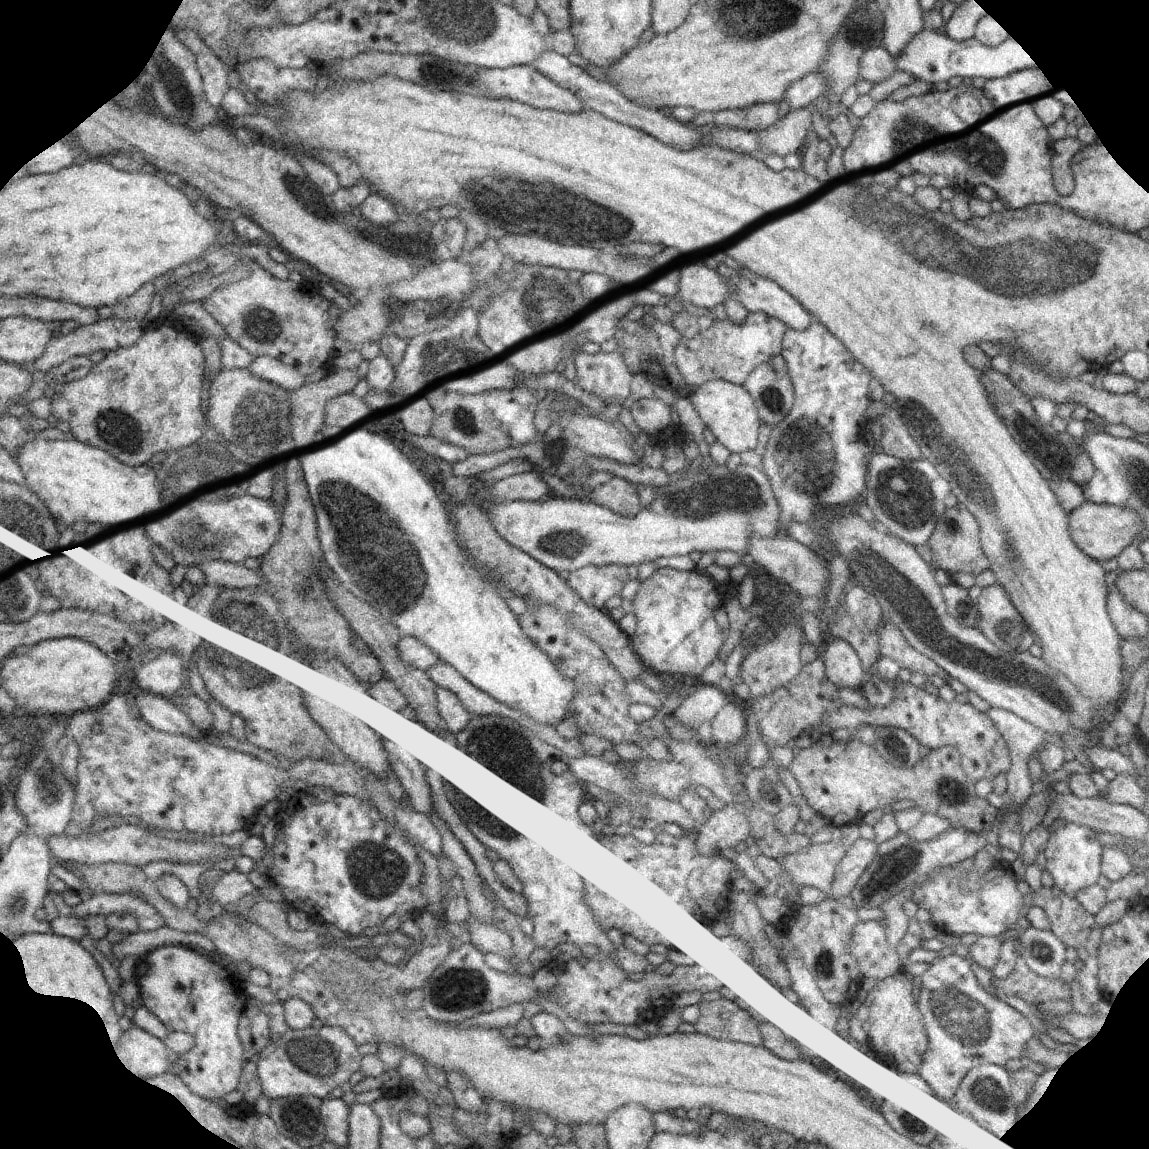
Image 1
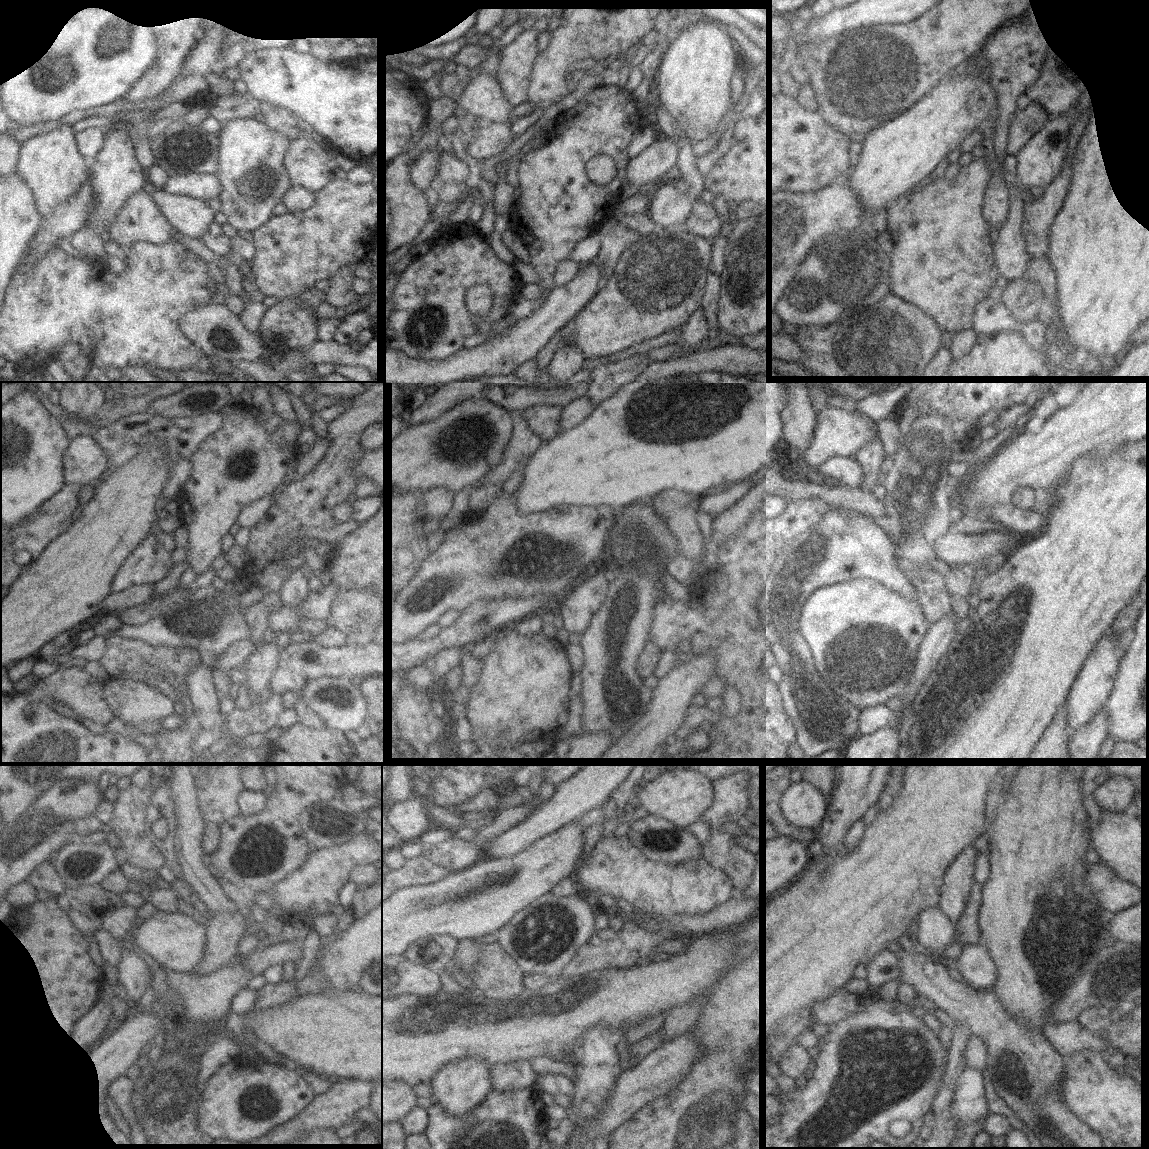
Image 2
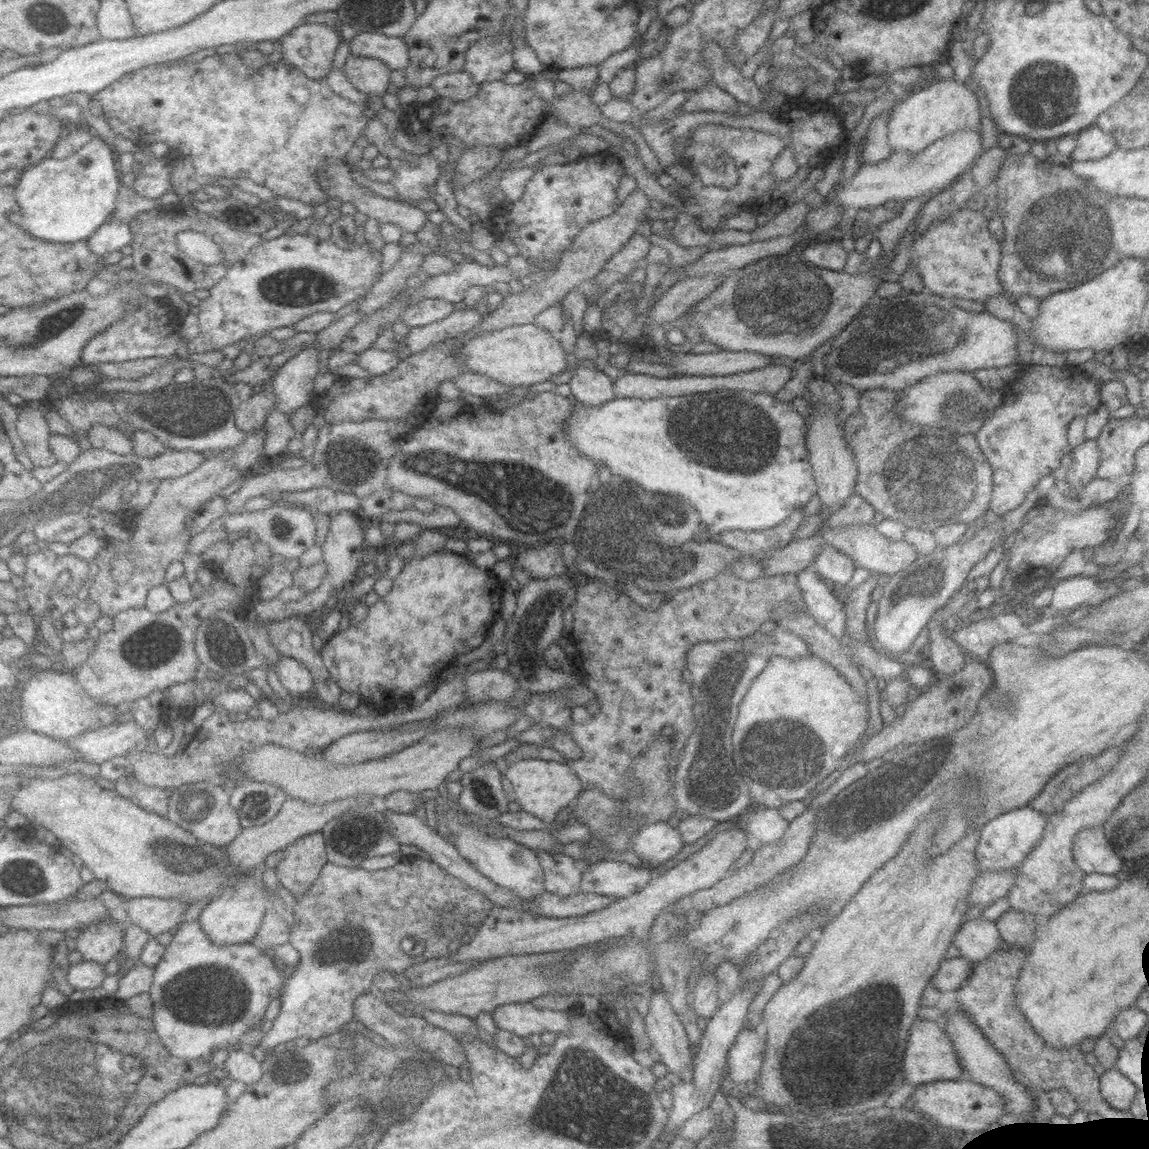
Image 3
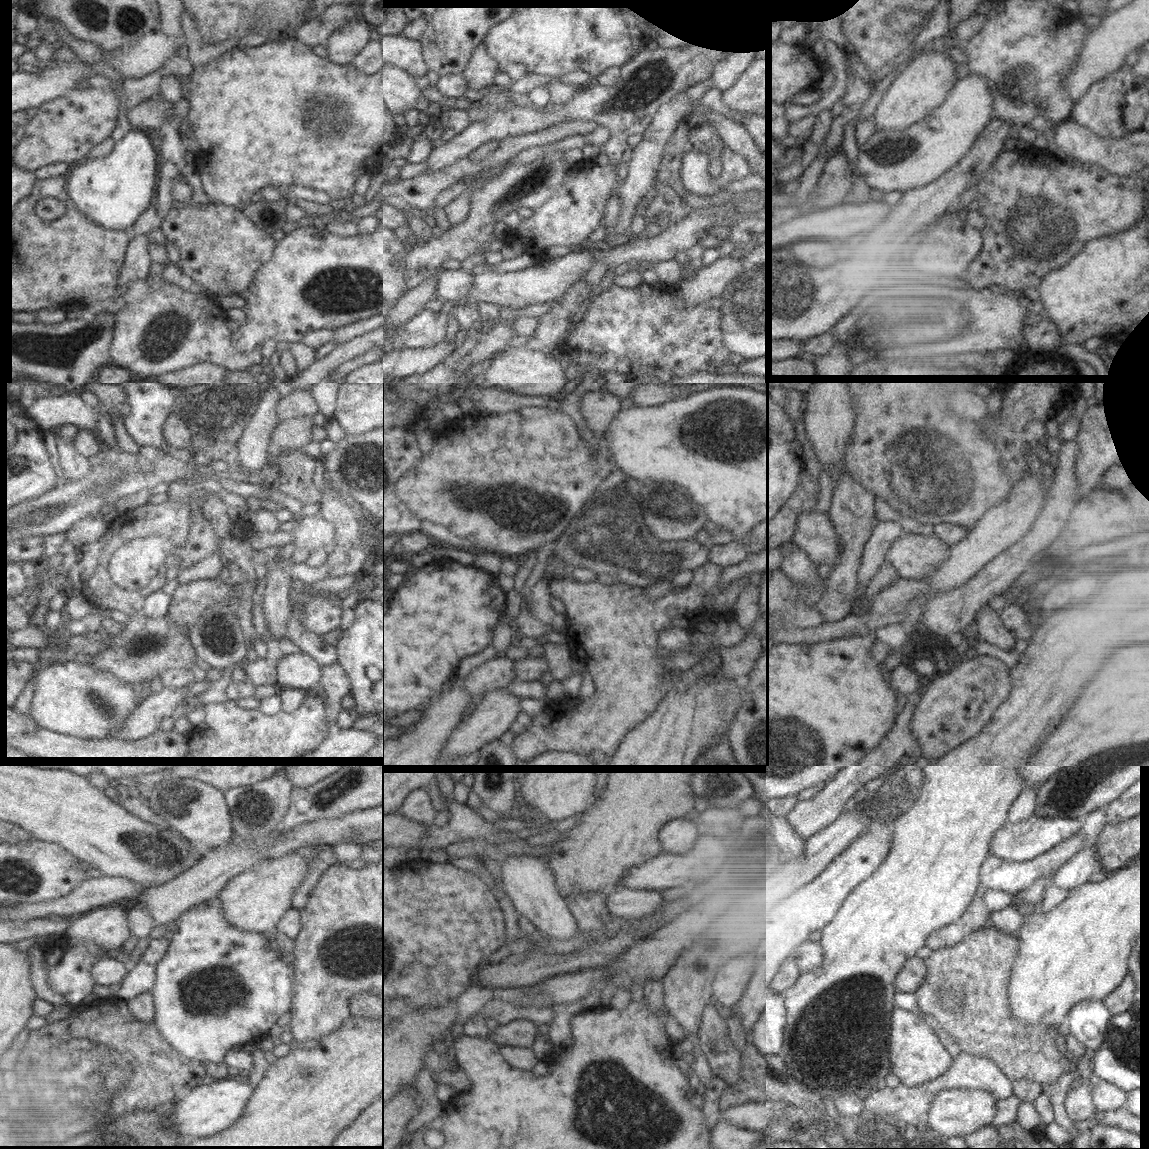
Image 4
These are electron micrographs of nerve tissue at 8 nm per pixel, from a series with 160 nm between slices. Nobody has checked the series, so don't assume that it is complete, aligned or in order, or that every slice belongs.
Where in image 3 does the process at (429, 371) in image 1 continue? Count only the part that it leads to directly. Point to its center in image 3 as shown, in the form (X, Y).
(705, 783)

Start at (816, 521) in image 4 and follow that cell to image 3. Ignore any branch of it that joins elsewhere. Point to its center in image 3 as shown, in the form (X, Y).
(830, 565)

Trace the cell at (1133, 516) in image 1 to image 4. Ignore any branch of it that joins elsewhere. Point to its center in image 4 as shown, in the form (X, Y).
(255, 900)

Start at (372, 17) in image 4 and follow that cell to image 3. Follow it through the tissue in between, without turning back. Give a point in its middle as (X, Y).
(379, 9)

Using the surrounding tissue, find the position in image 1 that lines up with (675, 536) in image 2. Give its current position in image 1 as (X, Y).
(504, 518)

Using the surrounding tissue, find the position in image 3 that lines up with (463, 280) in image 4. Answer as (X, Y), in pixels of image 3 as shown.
(466, 265)

